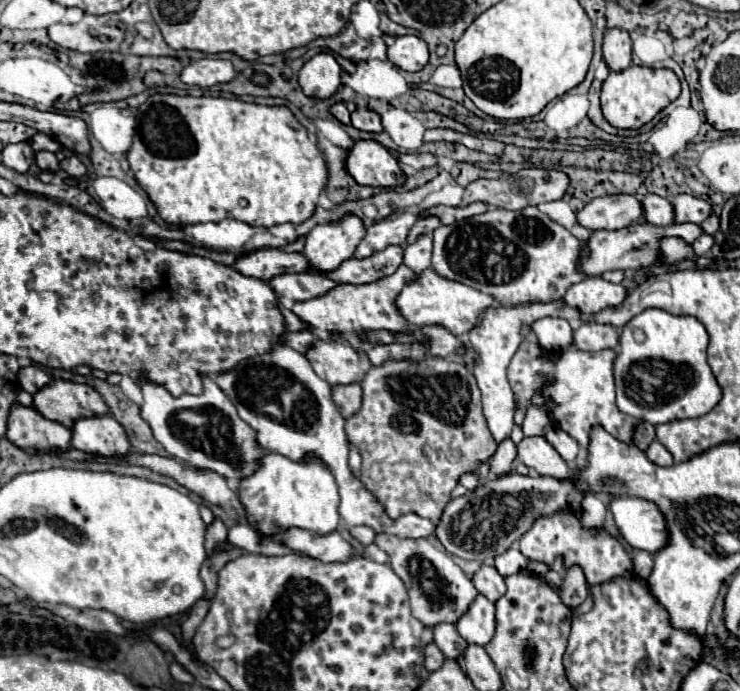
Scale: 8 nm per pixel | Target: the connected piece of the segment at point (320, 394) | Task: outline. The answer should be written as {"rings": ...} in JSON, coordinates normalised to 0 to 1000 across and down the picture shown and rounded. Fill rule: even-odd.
{"rings":[[[369,499],[366,508],[336,517],[318,534],[293,540],[291,554],[320,589],[326,606],[339,621],[345,621],[345,635],[353,650],[380,656],[396,667],[407,664],[412,656],[426,656],[447,676],[461,713],[458,745],[469,760],[496,760],[507,771],[531,771],[555,780],[585,780],[585,754],[561,742],[547,742],[536,751],[528,751],[520,742],[515,725],[488,699],[488,693],[474,685],[469,673],[472,647],[466,630],[466,606],[450,586],[447,557],[428,546],[428,540],[407,511],[396,508],[388,499]]]}

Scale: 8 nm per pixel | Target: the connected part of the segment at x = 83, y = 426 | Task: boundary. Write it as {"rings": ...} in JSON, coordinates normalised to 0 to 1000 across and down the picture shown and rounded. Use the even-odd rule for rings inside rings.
{"rings":[[[150,601],[109,603],[96,615],[96,647],[115,656],[136,656],[150,661],[153,656],[172,656],[177,650],[169,621]]]}

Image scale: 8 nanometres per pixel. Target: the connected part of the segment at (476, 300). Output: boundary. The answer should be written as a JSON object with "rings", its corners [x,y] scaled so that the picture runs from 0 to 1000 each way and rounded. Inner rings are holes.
{"rings":[[[574,389],[569,392],[558,407],[547,410],[547,415],[542,418],[542,424],[534,433],[534,444],[536,450],[561,473],[566,470],[599,470],[601,476],[607,476],[609,482],[631,482],[639,470],[645,470],[650,453],[666,441],[666,430],[631,415],[626,410],[601,404],[596,398],[591,398],[585,389]]]}

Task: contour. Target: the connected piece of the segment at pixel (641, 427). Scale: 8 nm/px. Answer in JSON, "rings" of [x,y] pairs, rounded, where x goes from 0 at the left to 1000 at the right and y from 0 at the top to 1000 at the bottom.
{"rings":[[[861,612],[858,624],[855,624],[855,641],[872,653],[877,647],[877,641],[885,635],[885,621],[877,612]]]}

